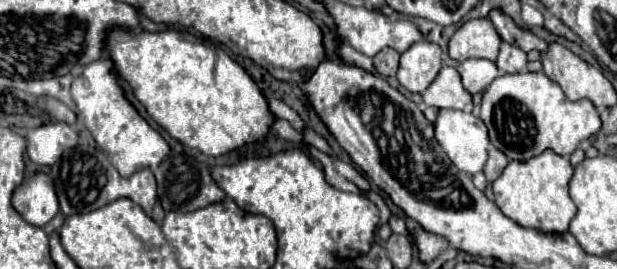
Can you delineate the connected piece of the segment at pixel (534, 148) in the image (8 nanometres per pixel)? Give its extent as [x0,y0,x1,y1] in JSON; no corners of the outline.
[481,72,601,160]

